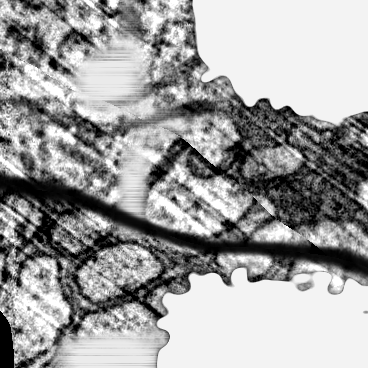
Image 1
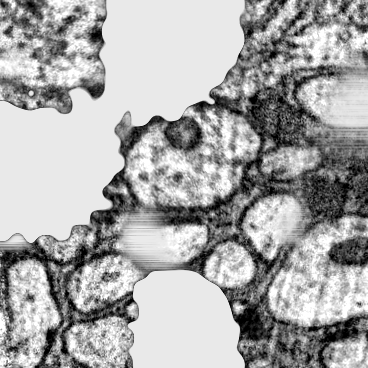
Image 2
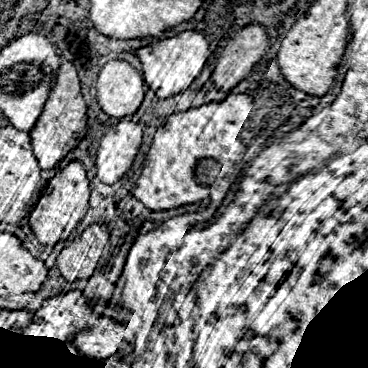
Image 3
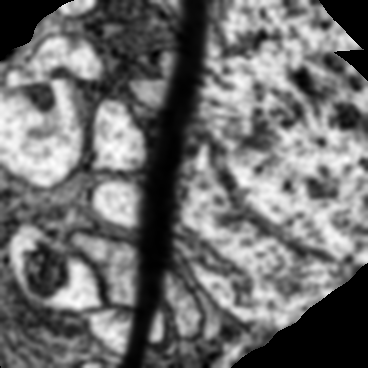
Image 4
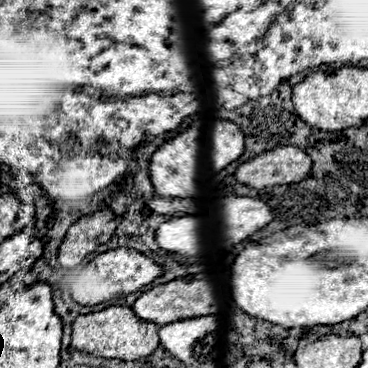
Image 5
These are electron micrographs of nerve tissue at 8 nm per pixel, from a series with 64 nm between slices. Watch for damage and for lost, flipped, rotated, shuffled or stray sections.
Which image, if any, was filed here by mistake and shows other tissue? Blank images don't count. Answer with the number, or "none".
none

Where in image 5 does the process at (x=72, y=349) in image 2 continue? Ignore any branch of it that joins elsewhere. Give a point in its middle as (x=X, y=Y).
(x=114, y=332)

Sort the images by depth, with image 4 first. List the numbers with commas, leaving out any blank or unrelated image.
4, 5, 3, 1, 2

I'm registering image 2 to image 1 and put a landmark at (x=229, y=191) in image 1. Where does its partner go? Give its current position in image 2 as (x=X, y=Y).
(x=216, y=167)

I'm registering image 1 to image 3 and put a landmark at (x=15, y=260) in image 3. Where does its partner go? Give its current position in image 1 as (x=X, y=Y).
(x=46, y=300)

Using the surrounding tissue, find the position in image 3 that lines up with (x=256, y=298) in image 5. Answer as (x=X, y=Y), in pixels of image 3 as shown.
(x=114, y=12)

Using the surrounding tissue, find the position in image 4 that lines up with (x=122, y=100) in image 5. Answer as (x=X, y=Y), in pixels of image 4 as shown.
(x=241, y=207)

